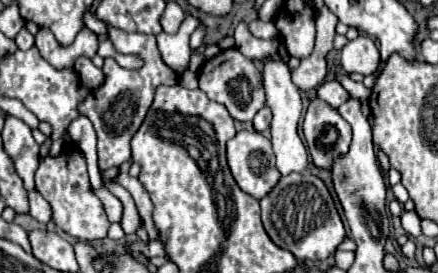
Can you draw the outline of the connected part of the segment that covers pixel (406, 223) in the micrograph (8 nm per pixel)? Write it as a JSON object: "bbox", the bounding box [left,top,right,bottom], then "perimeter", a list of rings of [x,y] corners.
{"bbox":[401,212,421,238],"perimeter":[[[403,212],[401,222],[403,222],[403,228],[407,230],[409,236],[413,236],[413,238],[421,236],[421,218],[415,212]]]}

